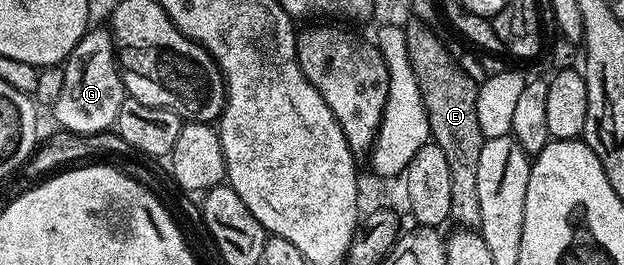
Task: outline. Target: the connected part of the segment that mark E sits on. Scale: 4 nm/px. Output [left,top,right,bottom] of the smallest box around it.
[406,22,486,230]

